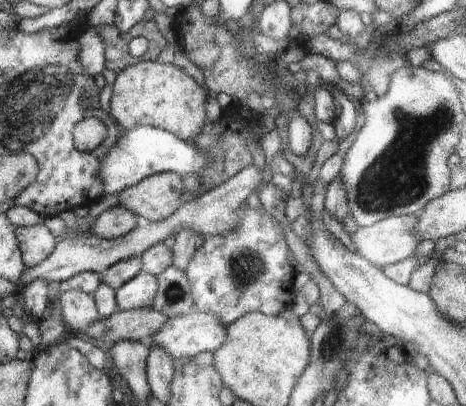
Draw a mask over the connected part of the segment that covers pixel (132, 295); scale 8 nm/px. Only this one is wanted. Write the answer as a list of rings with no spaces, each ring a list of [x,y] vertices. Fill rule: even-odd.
[[[141,272],[116,290],[116,305],[120,311],[151,308],[156,291],[156,277]]]

